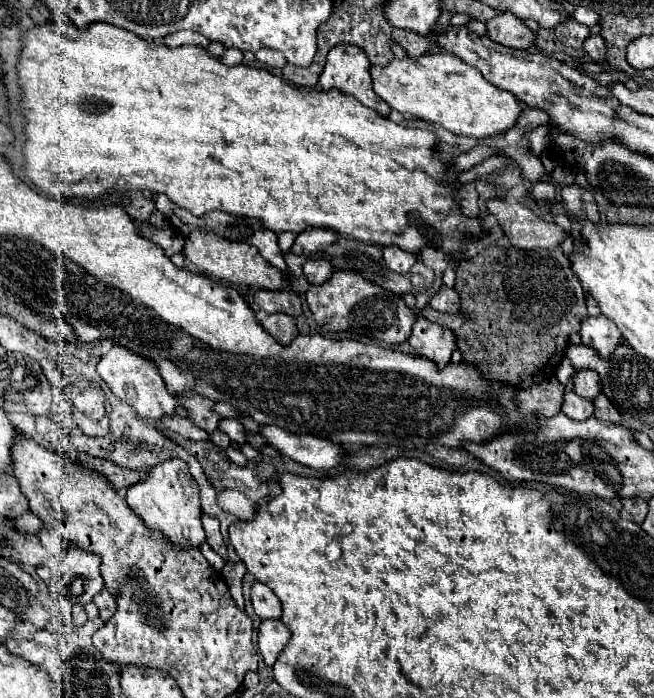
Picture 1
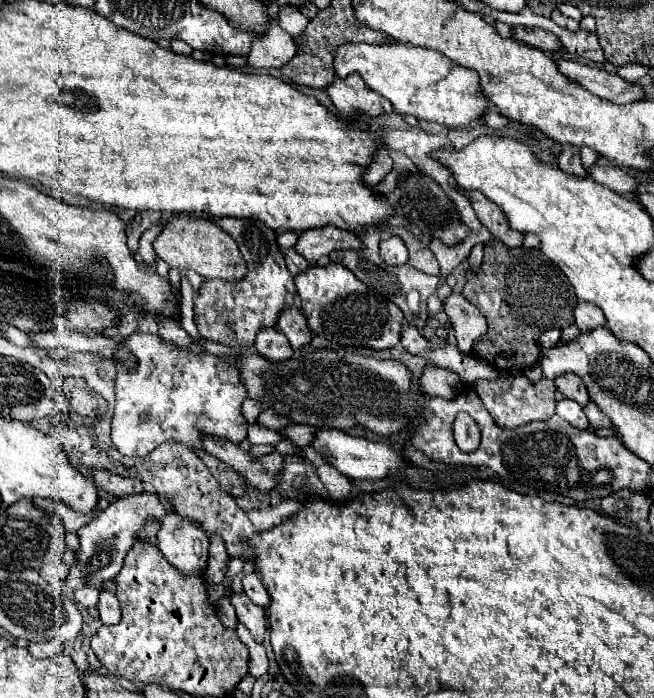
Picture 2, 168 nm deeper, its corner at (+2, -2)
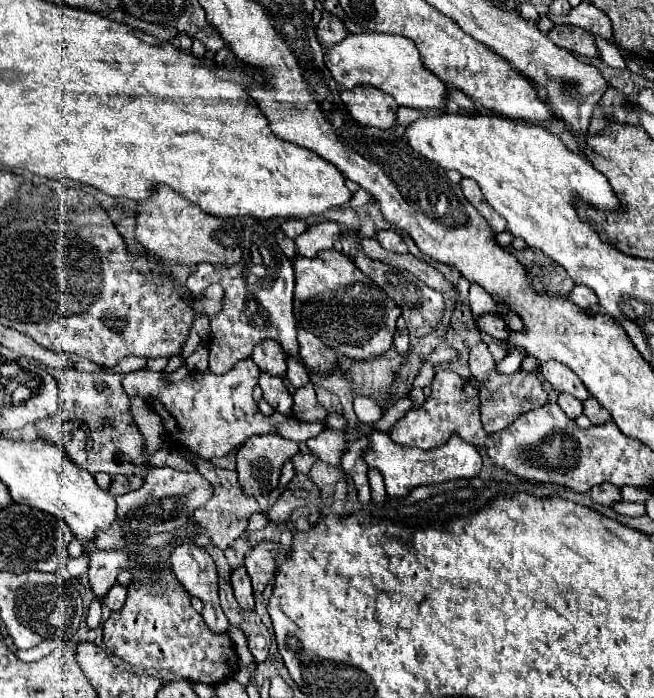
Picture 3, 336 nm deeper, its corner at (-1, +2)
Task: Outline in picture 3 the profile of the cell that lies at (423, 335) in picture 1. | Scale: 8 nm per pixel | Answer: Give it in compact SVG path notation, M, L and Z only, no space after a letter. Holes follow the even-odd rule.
M397 330L395 334L395 340L393 340L393 346L399 354L405 354L409 350L409 332L407 330Z

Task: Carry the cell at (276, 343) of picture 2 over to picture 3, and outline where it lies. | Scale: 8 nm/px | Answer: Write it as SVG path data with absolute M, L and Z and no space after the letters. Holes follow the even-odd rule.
M263 340L261 344L257 344L253 348L251 358L263 372L267 372L271 376L287 374L287 354L281 346L275 346L275 342L271 342L271 340Z

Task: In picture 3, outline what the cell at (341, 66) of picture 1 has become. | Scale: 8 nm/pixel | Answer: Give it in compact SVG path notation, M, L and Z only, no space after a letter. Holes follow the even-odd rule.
M355 86L353 90L343 90L341 98L349 114L363 126L387 130L395 124L397 102L391 98L391 94L385 94L379 88Z

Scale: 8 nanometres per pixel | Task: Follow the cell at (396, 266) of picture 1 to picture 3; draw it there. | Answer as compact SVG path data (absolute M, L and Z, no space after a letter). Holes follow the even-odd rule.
M379 230L377 240L381 242L383 248L397 252L397 254L407 254L407 244L403 242L401 234L397 230Z

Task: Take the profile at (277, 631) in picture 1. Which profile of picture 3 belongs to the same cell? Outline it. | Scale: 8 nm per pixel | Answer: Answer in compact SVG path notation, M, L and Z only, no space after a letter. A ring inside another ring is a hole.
M237 568L231 574L231 586L235 590L235 598L239 602L239 606L243 610L255 610L255 598L253 598L253 588L251 588L251 580L245 572L245 568Z

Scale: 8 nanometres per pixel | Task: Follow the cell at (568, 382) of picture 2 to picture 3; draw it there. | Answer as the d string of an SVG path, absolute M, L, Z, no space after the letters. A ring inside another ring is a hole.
M545 362L541 364L541 376L557 390L557 392L567 392L575 398L579 398L581 402L585 402L589 398L587 388L583 386L583 382L575 376L575 372L571 372L565 364L561 362Z

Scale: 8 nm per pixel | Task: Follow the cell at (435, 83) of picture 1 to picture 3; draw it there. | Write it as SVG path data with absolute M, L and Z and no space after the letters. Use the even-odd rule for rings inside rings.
M349 34L339 44L331 46L325 52L325 66L331 70L333 78L347 90L351 90L357 84L375 86L387 94L391 94L399 106L409 108L441 108L447 98L447 84L439 80L431 70L423 66L423 60L419 56L419 50L415 42L403 36L391 36L391 34Z

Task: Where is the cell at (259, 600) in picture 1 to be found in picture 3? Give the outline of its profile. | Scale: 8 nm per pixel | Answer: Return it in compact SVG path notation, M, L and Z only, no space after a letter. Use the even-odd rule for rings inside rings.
M261 542L245 554L245 568L253 582L255 592L263 592L265 584L271 580L277 560L287 556L289 548L275 542Z

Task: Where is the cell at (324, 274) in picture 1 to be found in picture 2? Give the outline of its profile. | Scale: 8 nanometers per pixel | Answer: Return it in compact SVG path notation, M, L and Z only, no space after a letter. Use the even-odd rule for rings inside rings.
M294 248L284 250L284 258L286 258L286 266L288 266L288 270L290 270L292 276L296 276L296 274L300 274L300 272L306 272L308 266L310 266L310 264L306 262L306 258L302 258L300 254L296 254Z

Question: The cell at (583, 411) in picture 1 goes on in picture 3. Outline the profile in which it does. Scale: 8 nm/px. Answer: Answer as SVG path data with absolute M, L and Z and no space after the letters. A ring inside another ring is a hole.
M561 394L559 400L557 400L557 404L559 404L559 406L563 408L563 412L565 412L569 418L573 418L573 420L583 414L583 404L581 404L575 396L571 396L571 394Z

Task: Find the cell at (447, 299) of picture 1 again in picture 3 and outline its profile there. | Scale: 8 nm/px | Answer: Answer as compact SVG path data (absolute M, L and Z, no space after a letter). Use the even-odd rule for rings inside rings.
M489 312L477 314L477 316L473 316L473 322L481 332L489 334L495 340L507 340L507 336L511 334L511 330L507 328L505 320L499 314L489 314Z

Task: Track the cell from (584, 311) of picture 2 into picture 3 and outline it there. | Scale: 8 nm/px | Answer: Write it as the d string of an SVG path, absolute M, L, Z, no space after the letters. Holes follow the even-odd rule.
M575 286L571 290L571 294L569 294L569 300L573 304L577 304L581 310L587 310L587 308L591 308L591 306L597 304L595 292L591 292L591 288L587 288L587 286Z

